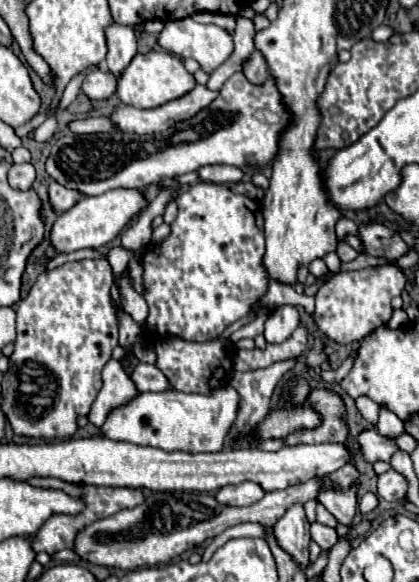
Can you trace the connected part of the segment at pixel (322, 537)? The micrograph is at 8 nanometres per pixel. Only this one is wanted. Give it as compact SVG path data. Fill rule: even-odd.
M314 522L310 526L310 538L322 548L322 550L328 550L332 548L336 542L338 542L338 536L336 536L336 530L334 528L328 528L324 524L318 524Z

